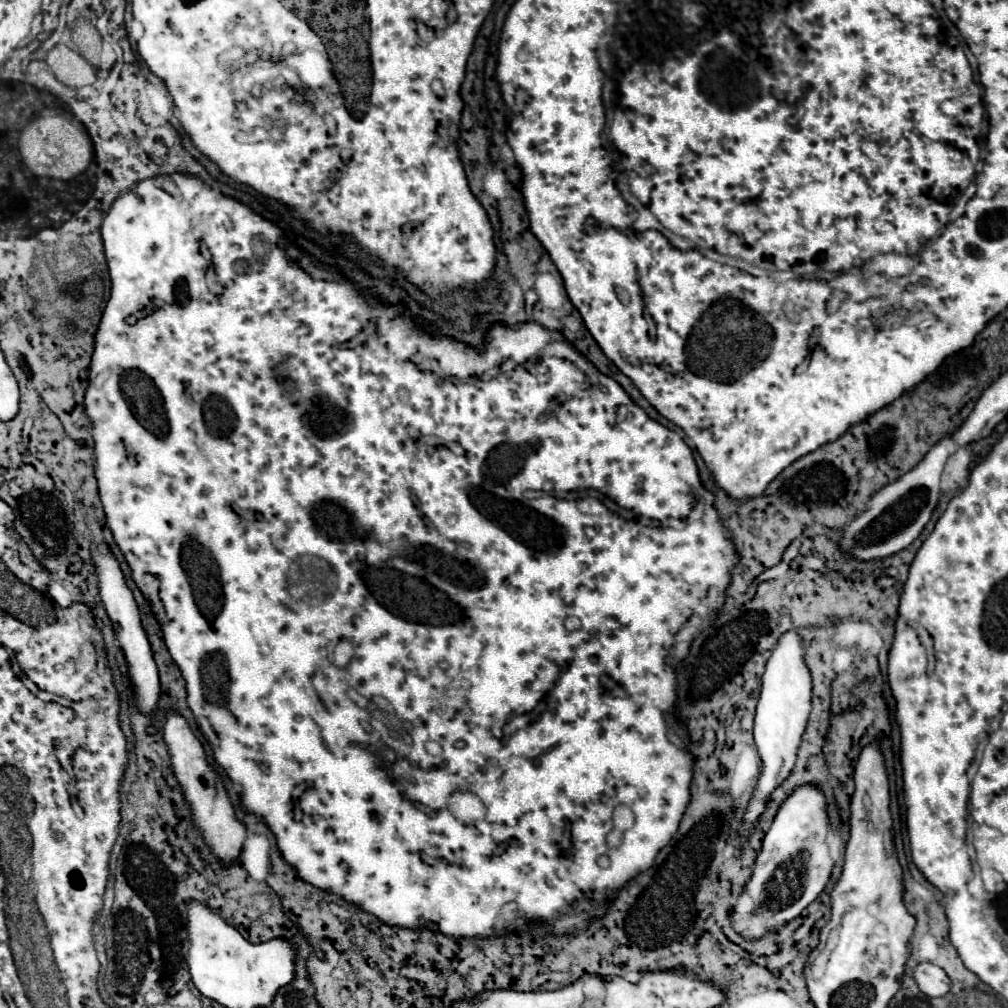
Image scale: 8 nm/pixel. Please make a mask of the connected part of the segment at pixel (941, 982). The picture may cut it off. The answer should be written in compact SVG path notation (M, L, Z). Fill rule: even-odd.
M917 963L917 967L913 969L913 979L927 997L943 997L949 993L947 973L933 963Z

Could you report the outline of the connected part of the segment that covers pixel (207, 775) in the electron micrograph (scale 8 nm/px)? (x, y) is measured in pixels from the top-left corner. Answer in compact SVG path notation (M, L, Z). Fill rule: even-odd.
M169 709L165 715L163 737L165 737L165 743L169 747L175 777L177 777L177 781L185 793L187 803L191 805L195 825L203 831L205 841L209 841L209 847L213 849L213 853L217 853L217 857L221 857L221 861L233 861L233 857L239 857L241 845L243 845L245 835L247 835L247 827L243 821L237 819L235 807L227 795L227 789L221 781L221 777L211 769L211 765L207 761L203 743L191 731L187 719L175 709Z

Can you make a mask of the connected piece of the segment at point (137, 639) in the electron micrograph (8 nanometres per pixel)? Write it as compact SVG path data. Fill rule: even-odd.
M97 543L91 549L91 555L93 555L95 571L97 571L101 601L105 605L107 613L109 613L109 619L113 621L115 635L117 635L117 639L119 639L123 651L125 651L125 659L129 663L129 677L131 677L131 681L135 685L135 703L137 703L141 713L149 715L157 707L157 699L159 699L159 675L157 675L157 665L153 661L147 635L145 635L145 631L141 627L141 617L139 617L139 609L137 609L137 603L135 603L133 591L129 589L129 585L125 581L125 575L123 575L121 567L119 567L119 561L111 553L109 545Z

